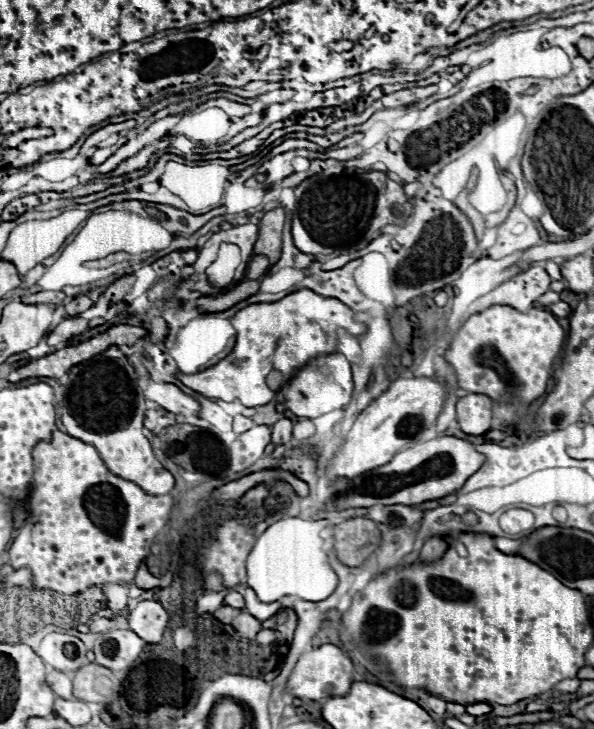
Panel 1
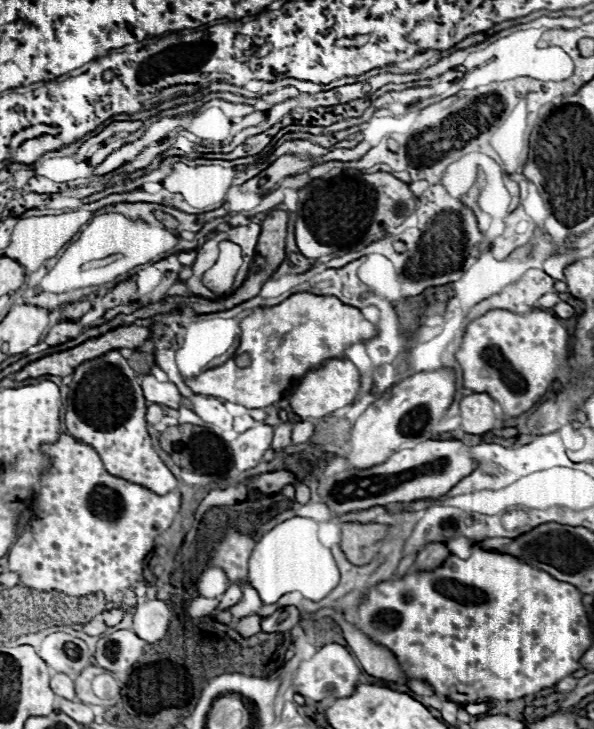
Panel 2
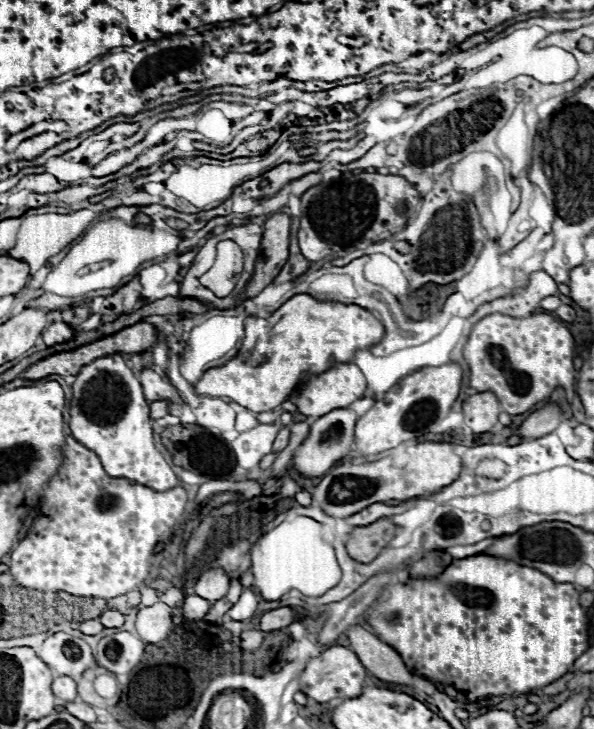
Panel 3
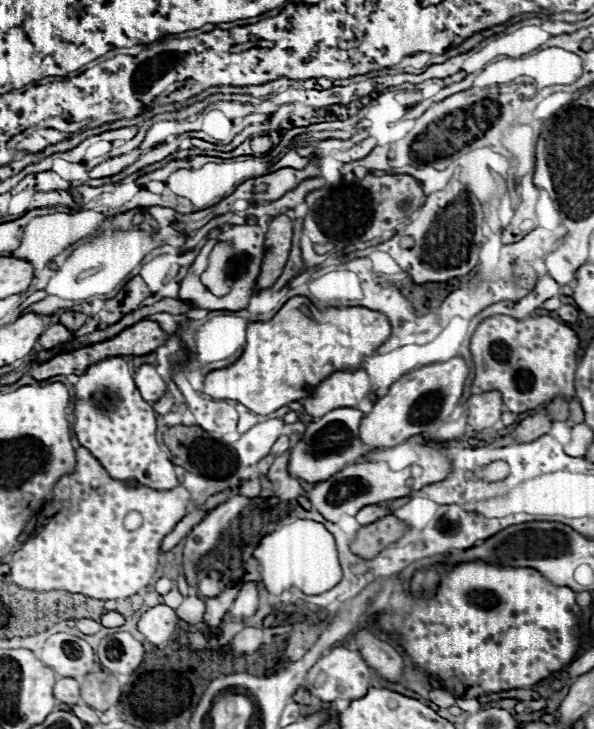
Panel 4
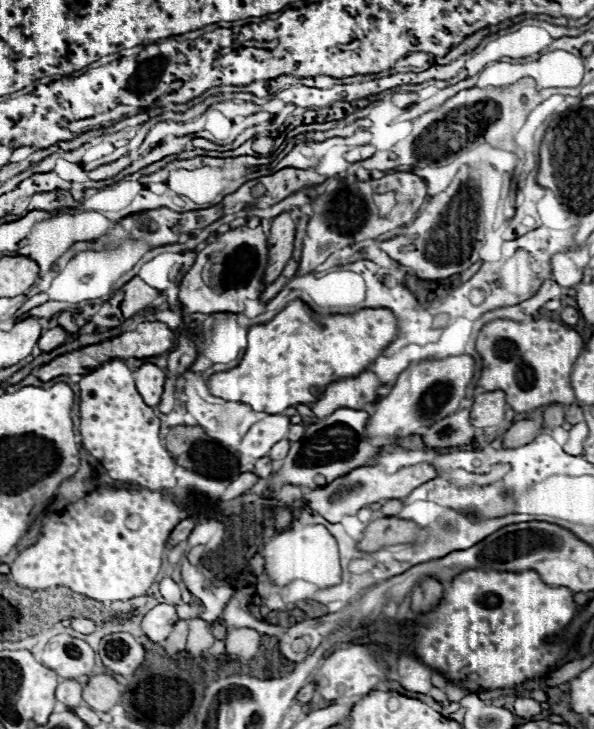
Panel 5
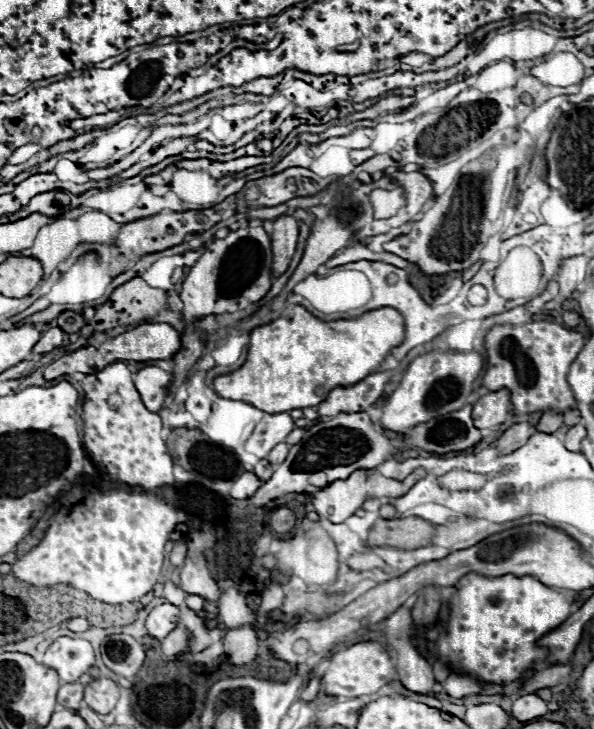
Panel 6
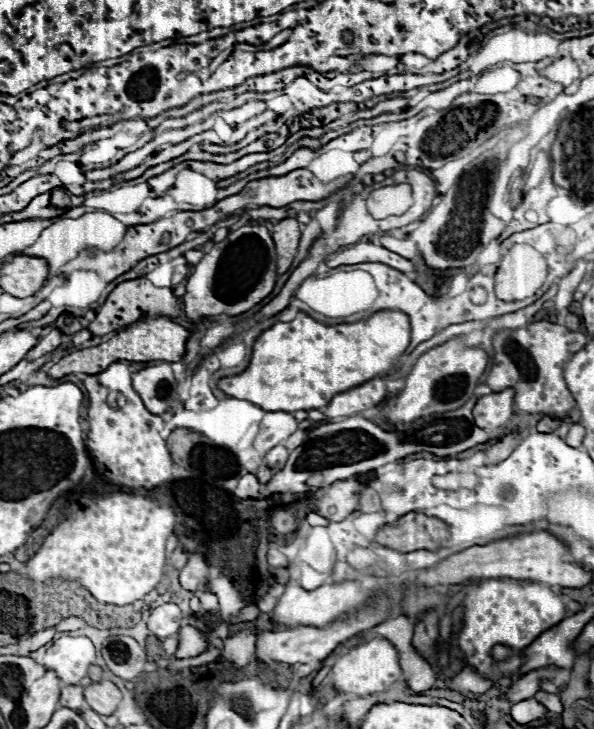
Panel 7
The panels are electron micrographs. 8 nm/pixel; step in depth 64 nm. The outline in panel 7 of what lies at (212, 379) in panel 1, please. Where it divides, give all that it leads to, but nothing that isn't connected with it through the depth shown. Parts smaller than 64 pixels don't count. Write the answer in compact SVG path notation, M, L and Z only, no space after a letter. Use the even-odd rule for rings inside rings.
M380 310L370 318L326 326L298 312L292 322L276 322L264 330L244 372L220 378L216 386L232 398L248 400L268 412L296 412L324 408L334 394L346 392L376 376L394 370L394 360L410 344L408 316L398 310Z

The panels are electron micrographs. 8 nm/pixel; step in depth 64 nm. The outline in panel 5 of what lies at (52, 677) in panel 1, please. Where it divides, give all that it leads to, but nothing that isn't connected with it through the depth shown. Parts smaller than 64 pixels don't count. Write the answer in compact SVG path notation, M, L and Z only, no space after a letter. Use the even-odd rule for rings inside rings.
M60 680L56 688L56 700L66 704L68 708L74 708L82 702L82 686L76 680Z

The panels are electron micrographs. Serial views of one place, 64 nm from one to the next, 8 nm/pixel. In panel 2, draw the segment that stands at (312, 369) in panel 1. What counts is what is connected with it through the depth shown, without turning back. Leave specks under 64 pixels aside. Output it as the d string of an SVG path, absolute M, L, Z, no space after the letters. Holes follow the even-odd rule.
M328 360L324 368L316 368L316 372L308 372L302 376L286 394L290 408L300 418L322 418L338 408L344 408L354 402L360 388L360 374L350 360Z

